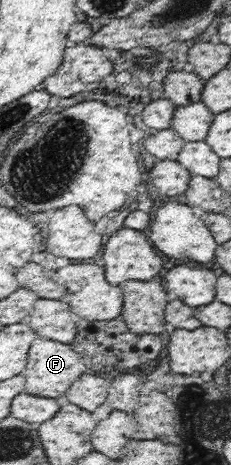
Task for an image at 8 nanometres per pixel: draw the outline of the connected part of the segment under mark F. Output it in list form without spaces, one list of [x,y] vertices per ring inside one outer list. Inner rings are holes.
[[[37,338],[29,348],[27,365],[24,370],[27,394],[43,398],[63,400],[70,385],[88,372],[83,358],[69,344],[50,339]]]

